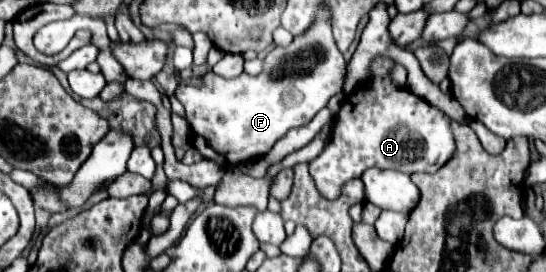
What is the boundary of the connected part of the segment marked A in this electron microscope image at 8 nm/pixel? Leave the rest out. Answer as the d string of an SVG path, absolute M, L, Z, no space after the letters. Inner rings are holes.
M377 56L369 66L369 78L365 84L361 84L355 92L345 94L341 108L337 112L337 118L333 118L331 124L331 136L323 152L309 162L309 172L319 188L319 192L325 198L337 198L339 186L351 178L361 178L361 174L367 168L391 168L405 174L413 172L425 172L433 174L437 172L455 152L455 142L451 138L451 128L447 126L449 116L443 114L439 108L431 106L427 100L417 98L407 88L399 86L391 78L395 62L387 56Z

